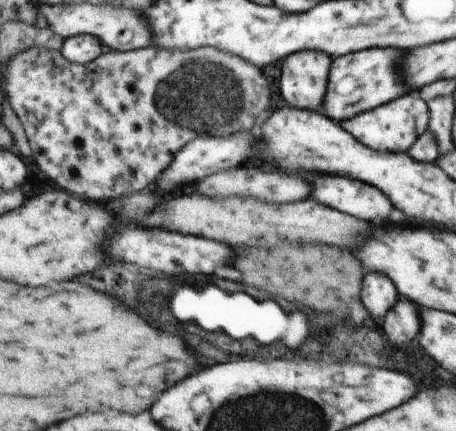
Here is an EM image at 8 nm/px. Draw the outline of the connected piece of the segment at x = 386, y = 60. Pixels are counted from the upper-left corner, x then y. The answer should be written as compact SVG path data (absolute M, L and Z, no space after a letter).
M371 48L359 50L353 53L342 55L332 60L328 75L328 86L320 109L327 113L327 117L334 122L341 123L357 114L372 110L373 108L389 103L411 89L404 84L402 77L402 57L407 53L403 49L396 48Z

